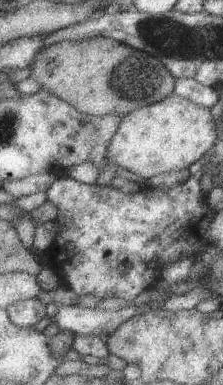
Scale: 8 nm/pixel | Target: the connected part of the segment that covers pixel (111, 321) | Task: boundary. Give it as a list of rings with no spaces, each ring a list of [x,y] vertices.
[[[58,305],[51,318],[63,331],[70,331],[75,335],[101,337],[107,341],[119,326],[135,314],[135,307],[93,310],[79,305]]]

